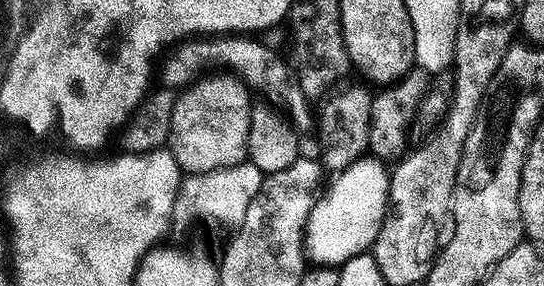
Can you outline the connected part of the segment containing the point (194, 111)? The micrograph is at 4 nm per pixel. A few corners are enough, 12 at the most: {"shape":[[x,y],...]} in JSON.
{"shape":[[235,73],[192,82],[167,145],[185,175],[248,158],[254,99]]}

